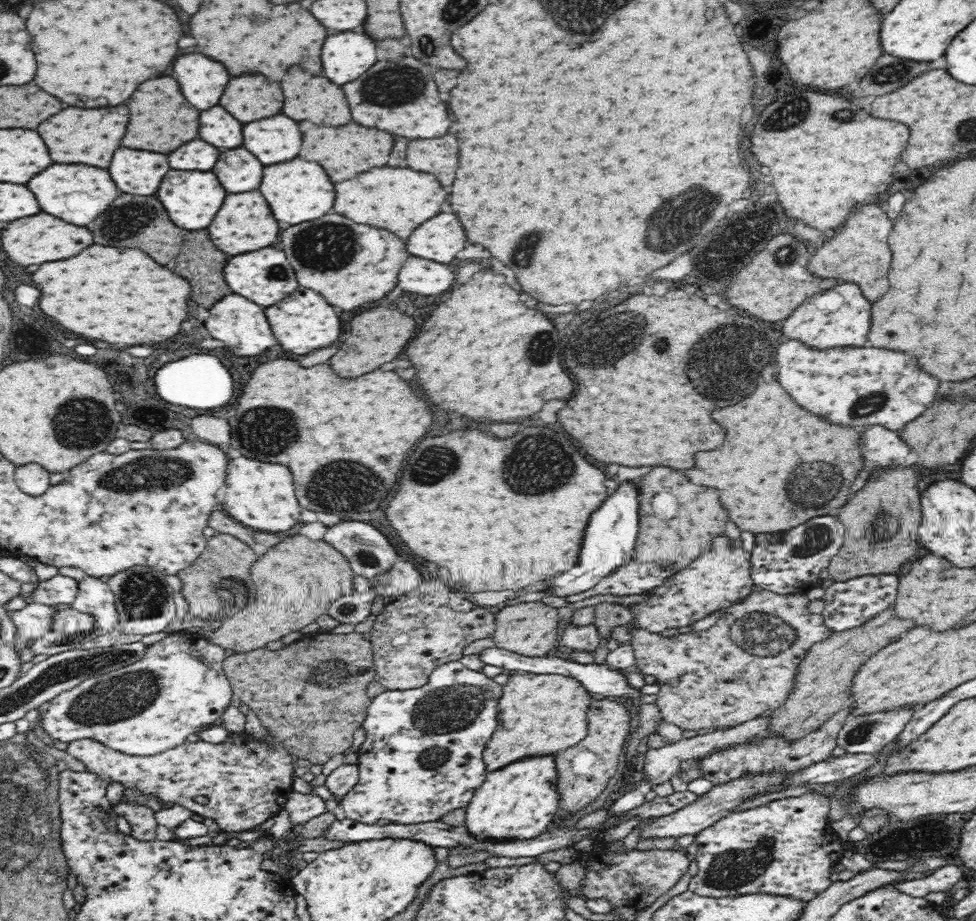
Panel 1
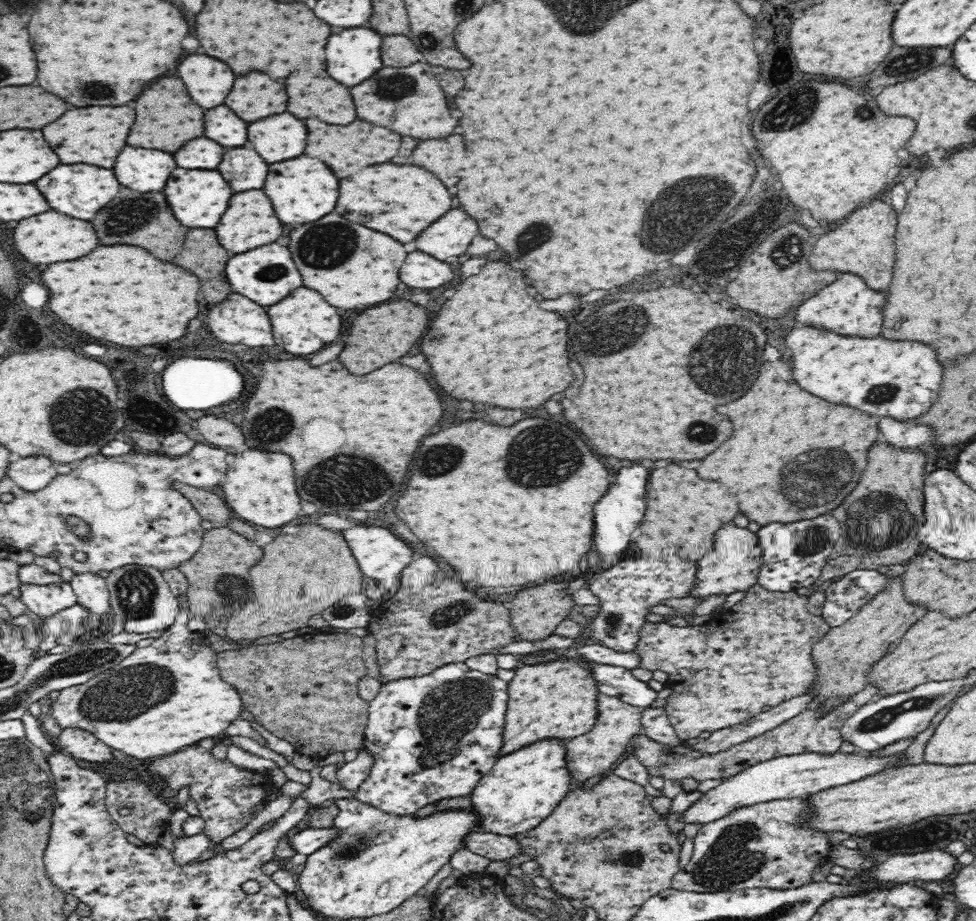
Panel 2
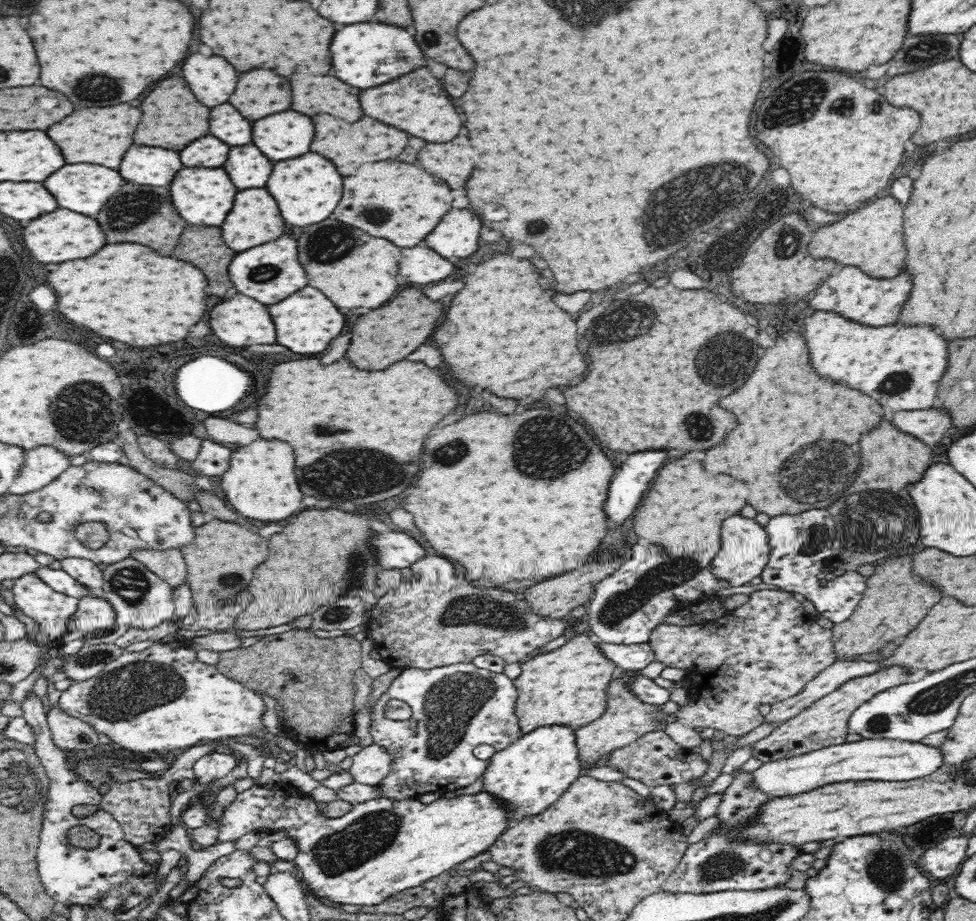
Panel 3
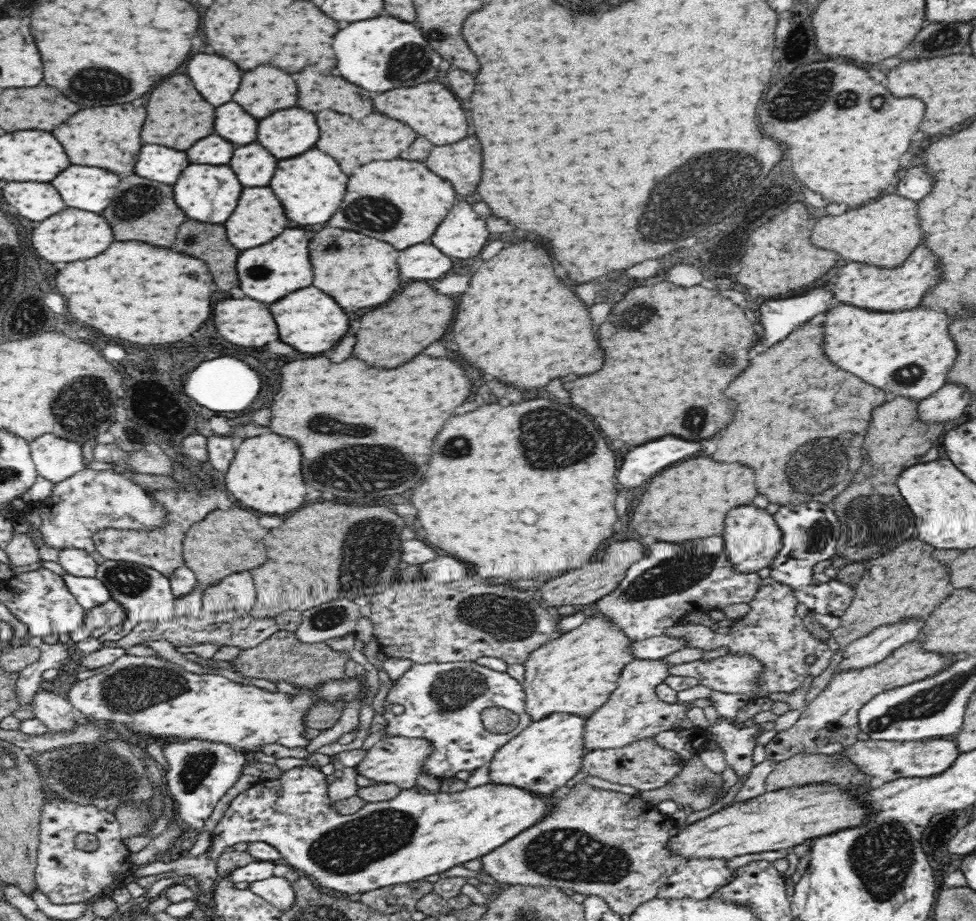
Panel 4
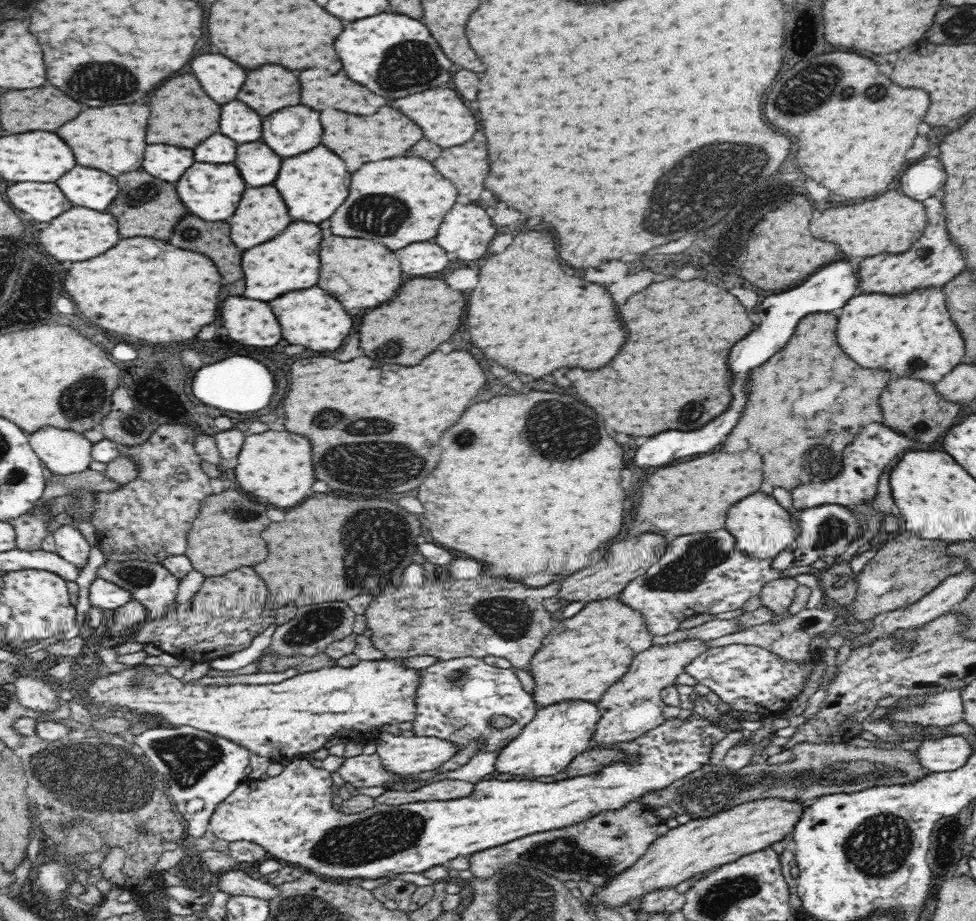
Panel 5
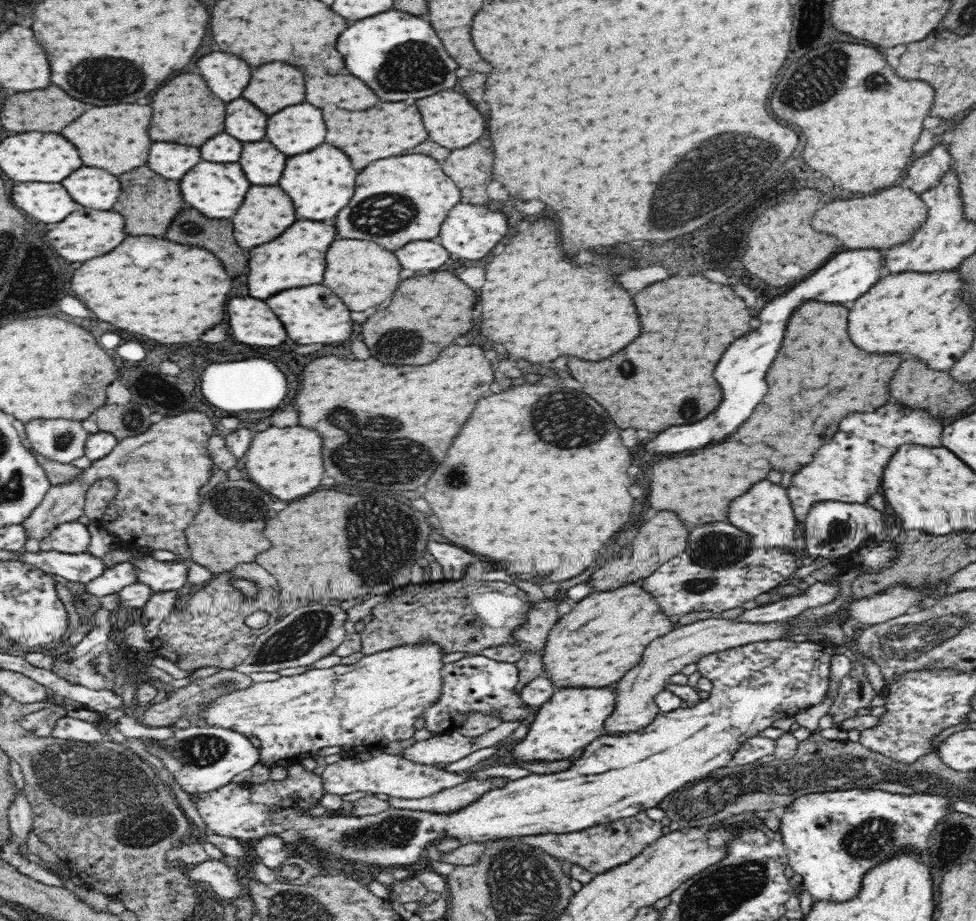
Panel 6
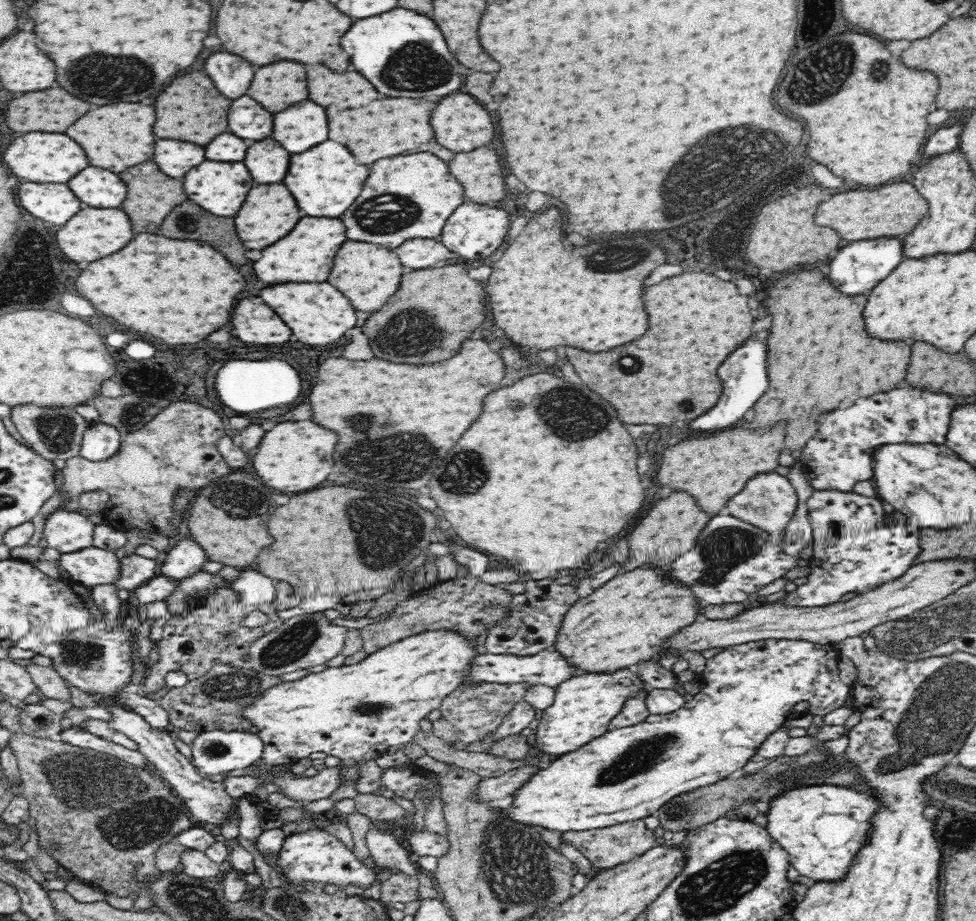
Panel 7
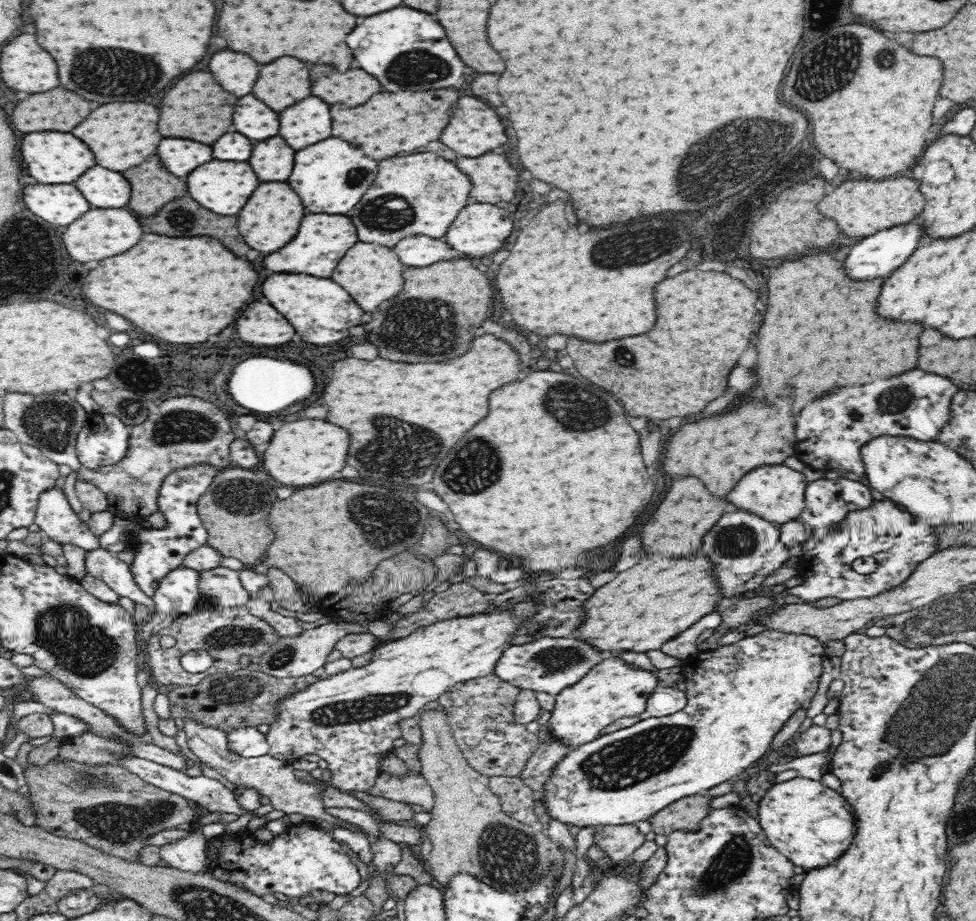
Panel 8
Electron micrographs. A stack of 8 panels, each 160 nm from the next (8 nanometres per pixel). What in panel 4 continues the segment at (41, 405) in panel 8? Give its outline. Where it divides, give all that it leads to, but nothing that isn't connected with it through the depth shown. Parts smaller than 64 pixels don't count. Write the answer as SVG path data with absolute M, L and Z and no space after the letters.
M44 434L29 443L37 474L59 483L85 467L82 443Z

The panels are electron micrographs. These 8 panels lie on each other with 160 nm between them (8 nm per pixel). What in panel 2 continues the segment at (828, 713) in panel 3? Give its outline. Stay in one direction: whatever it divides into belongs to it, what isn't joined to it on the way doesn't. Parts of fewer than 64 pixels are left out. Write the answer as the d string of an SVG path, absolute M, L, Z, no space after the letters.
M866 685L864 690L858 692L848 703L841 704L839 708L831 711L824 717L818 717L816 711L804 711L799 716L780 724L780 727L774 728L753 740L748 740L743 744L734 746L729 750L718 752L717 754L702 754L702 756L672 756L670 752L662 752L658 743L644 737L642 734L636 736L634 743L634 755L642 765L646 766L649 776L662 776L664 780L672 779L681 781L684 778L693 778L696 781L702 780L720 780L720 778L730 778L745 768L750 768L756 764L781 758L782 756L797 756L805 753L812 755L834 755L840 752L843 742L841 729L850 716L858 712L860 708L867 706L876 698L878 689L872 685Z

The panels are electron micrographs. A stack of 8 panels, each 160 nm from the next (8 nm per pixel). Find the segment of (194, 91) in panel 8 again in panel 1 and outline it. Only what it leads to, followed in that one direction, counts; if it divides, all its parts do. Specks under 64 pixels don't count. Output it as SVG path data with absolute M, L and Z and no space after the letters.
M170 76L142 82L138 90L132 94L132 98L128 100L128 108L130 108L130 124L128 124L128 132L124 134L120 146L168 154L176 150L180 144L186 144L188 140L198 138L196 136L198 110L192 108L184 100L184 96L180 96L180 88L176 80Z

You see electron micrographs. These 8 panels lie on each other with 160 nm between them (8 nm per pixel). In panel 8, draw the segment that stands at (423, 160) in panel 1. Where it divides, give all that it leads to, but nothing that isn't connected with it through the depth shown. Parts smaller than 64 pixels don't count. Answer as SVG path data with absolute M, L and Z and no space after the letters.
M488 152L480 158L460 158L456 166L470 176L474 202L510 202L516 194L518 172L508 164L506 156Z

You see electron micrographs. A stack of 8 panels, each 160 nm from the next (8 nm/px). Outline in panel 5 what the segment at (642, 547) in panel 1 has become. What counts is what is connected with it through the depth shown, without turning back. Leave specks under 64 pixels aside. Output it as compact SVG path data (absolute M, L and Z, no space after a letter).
M712 452L690 462L660 468L660 472L654 472L642 486L640 502L636 508L636 522L634 527L628 530L628 537L638 536L642 532L674 534L670 537L677 537L692 534L692 532L710 532L716 528L725 528L724 522L726 522L728 508L736 504L740 498L760 490L762 480L764 480L764 474L760 472L760 456L756 456L756 452L736 452L736 454Z

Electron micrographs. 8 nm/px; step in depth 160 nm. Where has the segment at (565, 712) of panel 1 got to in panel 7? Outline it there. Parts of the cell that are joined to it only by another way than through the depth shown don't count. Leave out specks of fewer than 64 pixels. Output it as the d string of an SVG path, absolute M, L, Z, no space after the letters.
M640 566L632 572L618 574L585 598L580 597L565 614L552 647L583 672L614 672L620 668L632 668L640 660L658 656L668 639L680 632L681 628L701 619L702 608L688 586L666 580L664 574L664 570Z

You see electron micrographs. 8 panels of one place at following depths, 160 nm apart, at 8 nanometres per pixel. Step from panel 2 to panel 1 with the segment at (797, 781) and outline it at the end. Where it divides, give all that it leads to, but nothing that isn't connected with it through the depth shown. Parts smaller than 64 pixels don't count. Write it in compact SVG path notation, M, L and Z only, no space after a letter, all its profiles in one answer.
M766 774L766 776L746 776L735 782L722 784L722 786L713 786L713 788L702 794L698 800L688 804L684 808L678 809L671 814L654 818L650 824L640 822L636 824L636 832L640 840L662 840L662 838L680 838L686 834L696 835L718 820L725 818L734 808L740 806L748 800L756 798L754 794L770 794L770 792L780 792L783 780L790 774Z

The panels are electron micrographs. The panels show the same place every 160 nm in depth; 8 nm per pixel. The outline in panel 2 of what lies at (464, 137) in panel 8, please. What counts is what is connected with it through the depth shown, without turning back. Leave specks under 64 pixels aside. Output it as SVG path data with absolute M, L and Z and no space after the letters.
M424 60L402 68L380 68L370 78L350 88L350 94L360 120L390 128L400 136L412 136L418 140L444 138L452 134L456 126L456 120L450 116L446 106L444 92L438 86L436 74Z

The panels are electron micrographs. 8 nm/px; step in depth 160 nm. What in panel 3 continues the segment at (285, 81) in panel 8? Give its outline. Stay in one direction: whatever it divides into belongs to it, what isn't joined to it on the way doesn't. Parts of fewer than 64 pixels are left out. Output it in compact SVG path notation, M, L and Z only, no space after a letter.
M252 70L240 76L238 86L228 102L236 106L246 120L260 120L268 114L288 110L292 104L292 92L288 78L274 76L268 70Z

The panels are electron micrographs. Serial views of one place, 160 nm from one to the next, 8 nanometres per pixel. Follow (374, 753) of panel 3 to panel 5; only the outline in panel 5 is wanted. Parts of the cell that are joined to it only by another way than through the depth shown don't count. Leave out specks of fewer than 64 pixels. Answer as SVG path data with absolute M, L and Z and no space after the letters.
M383 732L376 739L382 765L396 774L418 774L440 769L461 748L436 736L392 736Z

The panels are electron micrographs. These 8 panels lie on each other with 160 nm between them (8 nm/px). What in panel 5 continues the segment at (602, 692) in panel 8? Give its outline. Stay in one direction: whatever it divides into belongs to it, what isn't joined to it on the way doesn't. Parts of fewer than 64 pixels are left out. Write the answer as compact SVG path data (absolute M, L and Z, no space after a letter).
M561 701L560 703L556 703L554 705L549 705L548 707L538 707L536 717L532 722L530 722L523 730L520 735L514 738L509 744L500 750L500 754L498 754L497 762L496 762L496 773L500 772L509 772L510 774L518 774L520 776L528 776L530 780L534 780L531 776L552 776L553 774L558 774L558 772L563 772L564 769L568 768L568 766L576 759L576 756L583 754L591 750L594 745L592 743L593 732L596 732L596 726L598 722L600 722L601 713L600 709L598 709L597 703L590 703L590 701Z

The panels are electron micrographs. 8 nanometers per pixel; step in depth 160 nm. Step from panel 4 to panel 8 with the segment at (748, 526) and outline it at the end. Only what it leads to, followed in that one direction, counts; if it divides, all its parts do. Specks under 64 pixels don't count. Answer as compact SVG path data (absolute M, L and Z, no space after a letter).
M774 464L748 472L748 476L744 476L740 484L736 484L736 488L726 496L726 500L742 510L761 516L768 522L781 525L786 521L797 519L802 514L807 484L805 474L802 472L788 468L784 464Z

